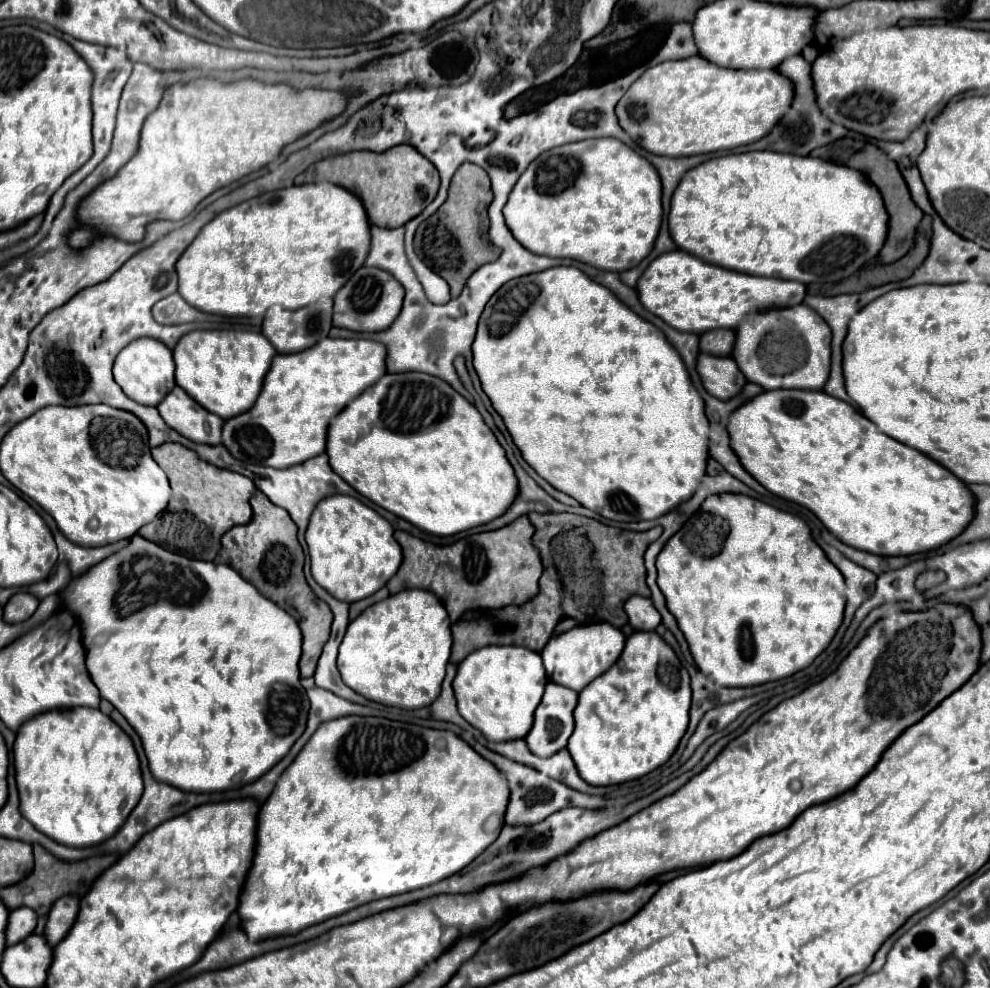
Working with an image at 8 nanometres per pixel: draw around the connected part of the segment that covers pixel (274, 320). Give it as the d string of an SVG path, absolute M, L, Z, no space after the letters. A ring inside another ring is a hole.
M332 299L318 301L304 309L286 311L282 315L264 317L262 333L272 341L278 353L298 353L304 351L316 341L328 337L332 329Z

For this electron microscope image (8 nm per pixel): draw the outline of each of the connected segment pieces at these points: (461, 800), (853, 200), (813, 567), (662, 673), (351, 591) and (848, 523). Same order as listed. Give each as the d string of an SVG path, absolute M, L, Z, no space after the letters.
M348 715L336 721L326 721L324 725L320 725L320 729L316 729L316 733L308 739L298 757L292 761L292 765L282 773L272 795L264 801L258 813L256 855L252 869L248 871L248 879L244 883L244 891L240 895L238 905L240 925L242 929L246 927L246 935L250 941L262 941L278 935L294 935L306 929L308 925L322 923L330 917L342 915L364 903L434 885L450 877L452 873L464 869L492 841L496 841L504 825L506 807L508 807L508 783L504 781L504 773L500 773L488 759L478 755L466 741L462 741L452 731L438 731L412 723L390 721L382 717L360 717L360 715Z
M750 151L750 153L738 153L738 155L722 155L714 157L706 163L700 163L698 167L690 169L678 183L672 203L670 203L670 213L668 213L668 231L678 249L692 253L694 257L700 257L702 261L720 265L724 269L732 269L738 273L750 273L750 275L762 275L762 277L782 277L790 281L800 281L800 283L830 283L830 281L842 281L856 273L864 263L872 261L878 251L882 249L888 233L888 213L884 211L884 201L880 197L880 191L856 169L836 165L824 159L814 159L814 157L796 157L796 155L786 155L786 153L774 153L774 151Z
M720 493L708 497L700 509L688 519L688 525L684 523L678 533L674 533L664 549L660 551L660 557L656 557L656 569L658 569L658 587L666 597L668 611L676 617L680 631L684 633L692 657L698 665L698 669L706 675L712 677L718 685L728 685L728 687L752 687L768 681L778 681L782 677L788 677L804 667L808 667L832 641L836 635L842 617L844 617L844 605L846 605L846 585L842 573L828 561L824 551L818 547L818 543L812 539L810 527L792 513L780 511L772 505L766 505L758 499L752 499L748 495L736 495L736 493Z
M634 631L618 661L580 691L568 751L590 785L638 779L670 759L688 729L690 677L670 645L656 633Z
M350 495L324 497L324 501L320 501L312 511L304 537L308 543L314 581L332 597L346 603L376 593L402 563L402 551L392 535L390 523Z
M774 389L746 401L728 419L732 451L744 461L744 469L770 493L810 509L824 527L842 543L874 555L914 555L948 543L974 517L974 499L966 485L940 463L916 449L894 441L860 415L850 403L824 391Z

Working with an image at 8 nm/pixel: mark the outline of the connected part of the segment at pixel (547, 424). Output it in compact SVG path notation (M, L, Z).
M552 267L540 273L530 273L502 285L492 299L478 323L478 333L472 343L472 353L476 357L476 373L480 377L484 393L490 397L492 407L502 417L506 429L512 435L514 445L520 449L524 461L554 489L574 497L580 505L600 513L612 521L644 521L656 519L676 505L688 501L698 489L702 477L706 475L708 461L708 419L704 415L704 401L694 389L688 371L678 355L678 351L668 343L664 333L652 323L636 317L616 295L600 283L594 283L576 267Z

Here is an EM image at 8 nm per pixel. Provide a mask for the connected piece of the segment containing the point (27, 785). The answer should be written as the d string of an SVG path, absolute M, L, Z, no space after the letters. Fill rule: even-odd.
M60 709L60 713L44 713L44 717L32 717L32 721L28 721L28 725L24 725L24 729L18 729L16 741L14 741L14 747L12 747L12 755L14 755L14 771L16 771L14 779L16 779L16 787L18 787L18 797L20 797L20 813L40 833L44 833L44 835L52 837L54 841L60 841L62 845L68 845L68 847L90 847L90 845L98 845L98 843L106 841L108 837L116 835L120 825L124 825L124 821L128 819L128 813L132 813L132 809L138 805L140 793L144 789L140 763L138 763L136 751L132 747L132 741L100 709Z

